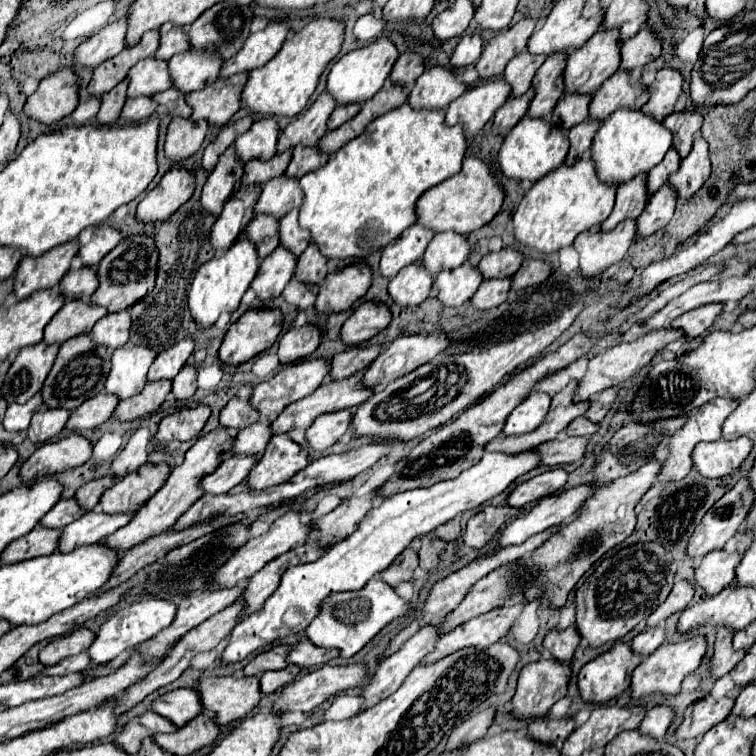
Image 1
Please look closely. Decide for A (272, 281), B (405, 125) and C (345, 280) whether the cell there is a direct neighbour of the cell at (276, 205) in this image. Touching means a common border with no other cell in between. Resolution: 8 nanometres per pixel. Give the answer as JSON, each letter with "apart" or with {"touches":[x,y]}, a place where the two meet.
{"A":"apart","B":{"touches":[301,192]},"C":"apart"}

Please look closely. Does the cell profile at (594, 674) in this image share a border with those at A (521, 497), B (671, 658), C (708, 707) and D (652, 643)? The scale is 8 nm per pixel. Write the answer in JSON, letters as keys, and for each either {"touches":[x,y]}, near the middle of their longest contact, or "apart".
{"A":"apart","B":{"touches":[632,672]},"C":"apart","D":{"touches":[634,652]}}

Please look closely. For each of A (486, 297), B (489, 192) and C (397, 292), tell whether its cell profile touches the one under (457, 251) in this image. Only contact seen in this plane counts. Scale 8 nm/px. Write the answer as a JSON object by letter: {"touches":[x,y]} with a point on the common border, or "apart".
{"A":"apart","B":{"touches":[454,233]},"C":{"touches":[425,269]}}

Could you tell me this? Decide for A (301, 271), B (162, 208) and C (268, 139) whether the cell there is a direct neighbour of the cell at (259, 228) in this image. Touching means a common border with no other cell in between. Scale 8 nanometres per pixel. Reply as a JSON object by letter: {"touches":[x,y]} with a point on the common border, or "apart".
{"A":"apart","B":"apart","C":"apart"}

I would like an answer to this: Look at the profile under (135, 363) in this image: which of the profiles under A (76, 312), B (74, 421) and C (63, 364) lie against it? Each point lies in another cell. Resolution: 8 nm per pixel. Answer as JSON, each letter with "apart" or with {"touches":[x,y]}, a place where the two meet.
{"A":"apart","B":{"touches":[112,395]},"C":{"touches":[108,372]}}

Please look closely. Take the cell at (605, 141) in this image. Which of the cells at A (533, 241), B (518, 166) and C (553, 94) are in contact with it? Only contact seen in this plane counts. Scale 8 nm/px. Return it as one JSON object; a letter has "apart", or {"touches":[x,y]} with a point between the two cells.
{"A":{"touches":[597,175]},"B":"apart","C":"apart"}

